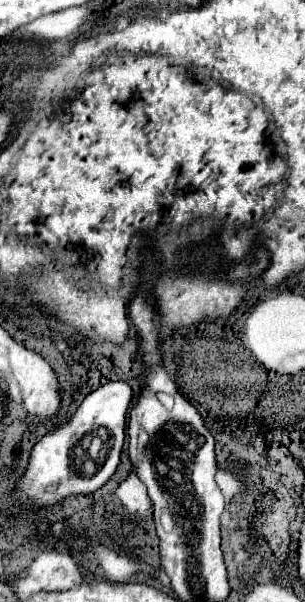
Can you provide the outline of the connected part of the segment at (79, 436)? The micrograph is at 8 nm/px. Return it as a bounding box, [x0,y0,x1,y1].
[17,382,133,508]

